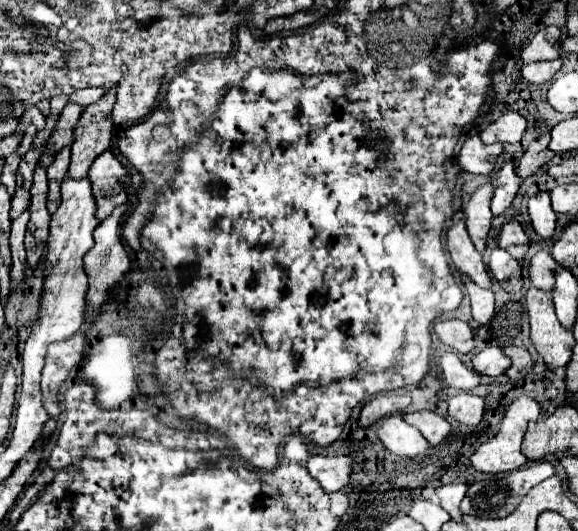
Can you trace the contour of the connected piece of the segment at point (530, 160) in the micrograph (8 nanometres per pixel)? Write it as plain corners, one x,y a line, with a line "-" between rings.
543,134
541,138
537,138
535,142
529,144
527,152
521,156
519,164
517,164
517,174
521,178
535,174
541,166
545,166
555,154
549,150
549,134

